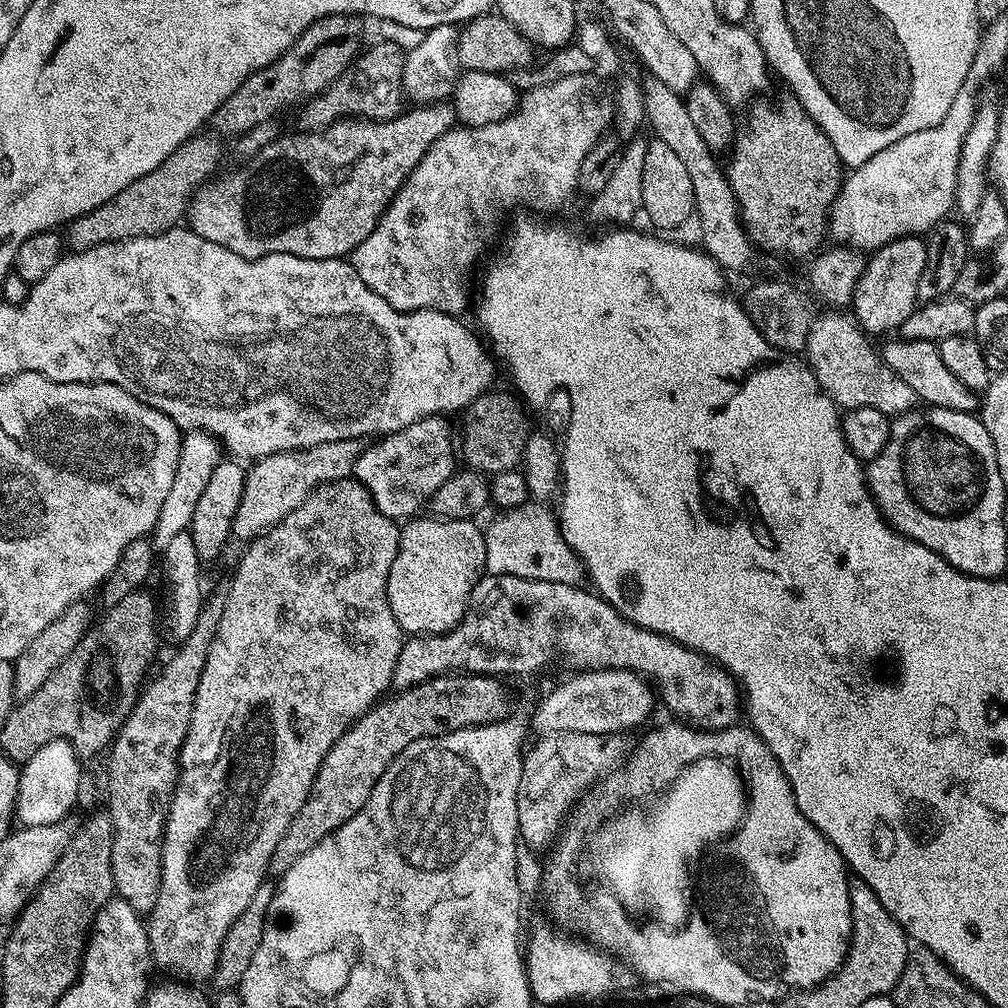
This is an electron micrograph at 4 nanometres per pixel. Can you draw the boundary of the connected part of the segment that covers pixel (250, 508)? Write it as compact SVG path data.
M343 440L342 442L322 442L318 446L299 448L293 452L270 454L255 461L247 469L244 478L242 502L232 519L232 536L235 539L244 540L243 542L251 542L256 537L261 536L263 532L269 532L275 524L282 522L282 518L286 518L286 514L290 514L298 506L302 506L302 502L306 502L306 498L318 485L351 477L352 467L355 466L356 459L359 458L361 451L361 441Z

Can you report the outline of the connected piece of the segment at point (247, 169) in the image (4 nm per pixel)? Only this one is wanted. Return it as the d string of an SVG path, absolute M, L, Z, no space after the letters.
M447 99L411 110L392 120L345 118L317 132L296 130L293 136L281 135L280 139L270 142L261 152L236 166L240 168L225 176L217 175L199 188L188 206L187 227L247 260L257 260L271 252L289 252L298 258L315 260L347 257L362 241L370 238L380 215L388 209L389 200L396 197L397 190L414 166L422 162L430 146L434 146L442 134L457 127L456 106Z

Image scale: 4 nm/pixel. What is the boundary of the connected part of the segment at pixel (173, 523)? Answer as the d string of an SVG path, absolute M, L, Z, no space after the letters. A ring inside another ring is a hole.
M208 432L183 433L174 483L170 486L165 501L162 502L162 510L158 510L158 522L152 527L150 533L157 549L164 549L170 542L170 538L191 529L194 509L198 507L198 498L202 498L203 491L210 483L210 476L214 474L214 468L220 464L221 459L222 445L216 437Z

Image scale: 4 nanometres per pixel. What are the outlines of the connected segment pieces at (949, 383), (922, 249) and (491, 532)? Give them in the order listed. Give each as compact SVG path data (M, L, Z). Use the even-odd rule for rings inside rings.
M888 338L882 347L882 355L886 366L914 390L917 401L933 408L945 408L955 412L975 413L979 409L982 400L970 386L953 374L947 367L946 362L942 362L940 349L930 340L907 340L903 338ZM896 339L896 340L892 340Z
M907 235L882 245L867 257L850 305L851 315L865 333L895 333L917 309L920 300L918 278L922 278L927 253L928 245L923 235Z
M525 502L519 508L499 513L500 517L489 528L483 529L486 542L485 569L491 575L510 574L518 578L530 578L538 582L562 582L583 585L586 580L584 564L574 550L562 538L557 513L548 506Z

